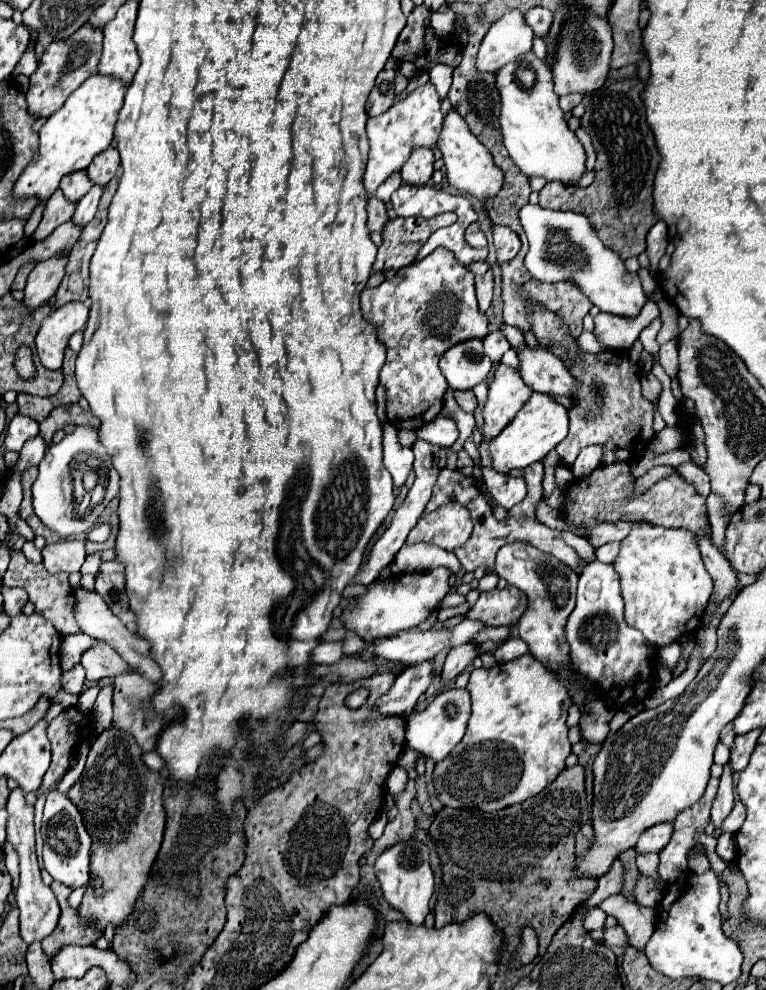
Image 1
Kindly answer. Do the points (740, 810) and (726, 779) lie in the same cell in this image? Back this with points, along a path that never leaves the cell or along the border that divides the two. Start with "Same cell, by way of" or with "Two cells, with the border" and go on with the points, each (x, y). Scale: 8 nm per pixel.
Two cells, with the border (722, 833), (720, 827), (723, 825), (725, 818), (732, 812), (734, 801), (736, 801)

